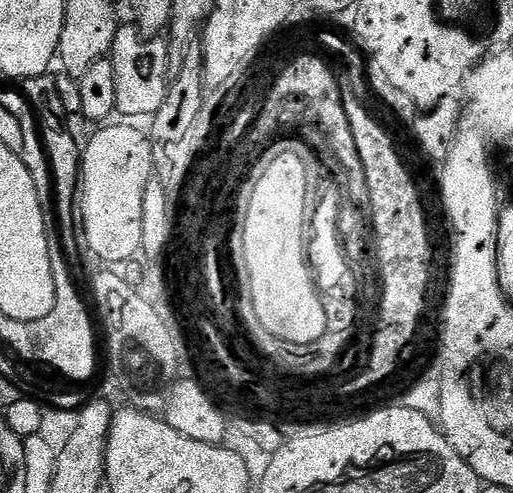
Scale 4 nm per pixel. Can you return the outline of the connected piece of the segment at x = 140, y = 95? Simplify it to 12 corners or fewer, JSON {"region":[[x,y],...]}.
{"region":[[133,23],[108,57],[116,109],[151,118],[170,89],[170,50]]}

